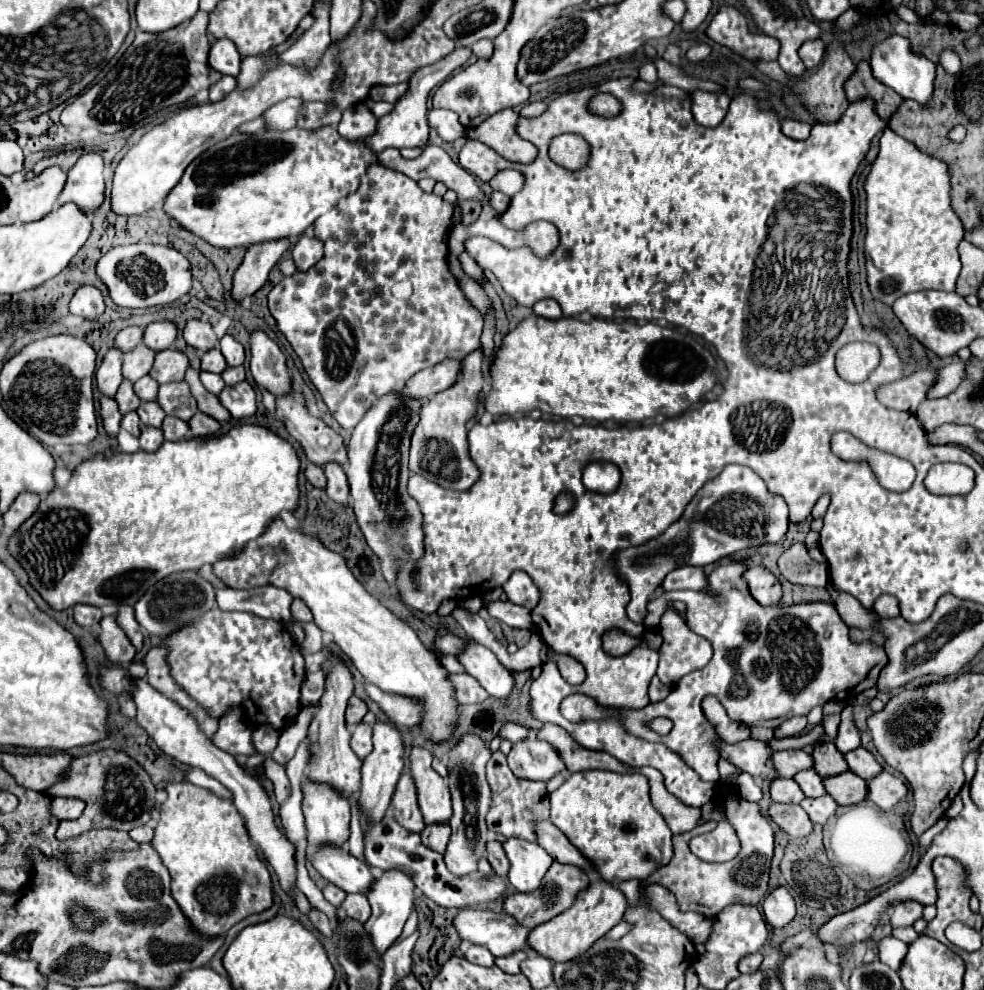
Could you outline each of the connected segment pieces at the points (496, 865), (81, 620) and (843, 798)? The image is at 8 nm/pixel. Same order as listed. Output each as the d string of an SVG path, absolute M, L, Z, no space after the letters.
M492 839L492 841L488 841L486 851L488 851L488 861L490 861L492 869L494 869L500 877L506 877L506 873L508 873L508 857L504 855L502 843L496 841L496 839Z
M74 605L74 621L82 627L92 627L102 619L102 611L92 605Z
M852 771L824 779L824 787L838 805L856 805L866 797L866 781Z

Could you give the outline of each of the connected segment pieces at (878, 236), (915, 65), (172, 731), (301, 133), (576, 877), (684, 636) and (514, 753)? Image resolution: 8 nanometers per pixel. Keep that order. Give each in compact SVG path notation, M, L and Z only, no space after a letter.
M884 129L880 153L864 181L866 191L866 279L876 301L892 305L898 297L924 289L954 291L960 273L958 243L964 227L950 207L948 167L918 151L910 141Z
M890 35L882 41L878 41L872 47L872 57L870 57L870 65L872 65L872 73L874 77L894 89L902 99L916 99L918 103L928 103L928 99L932 97L932 89L934 89L934 77L936 77L936 65L928 59L924 59L920 53L912 51L912 45L906 37L900 35Z
M102 667L100 669L100 681L102 685L110 691L120 695L122 691L130 691L136 707L138 707L138 723L148 731L148 735L156 741L156 745L170 757L188 763L192 767L200 767L204 773L208 773L210 777L214 777L216 781L220 781L226 789L230 789L234 793L234 805L238 809L238 813L244 819L246 831L252 839L252 843L264 853L266 861L274 867L278 881L282 885L282 889L290 895L292 901L296 901L294 897L294 887L296 887L296 859L294 859L294 845L288 841L288 837L284 835L284 831L278 829L278 825L274 823L274 813L272 813L272 805L270 805L270 797L266 793L266 789L258 783L256 777L252 777L246 769L242 769L236 759L224 751L220 751L216 745L212 745L212 741L198 729L196 721L188 715L188 711L184 711L182 707L178 707L174 701L166 699L160 691L156 691L152 685L148 685L146 681L132 681L130 677L126 677L126 669L122 667Z
M330 125L310 131L294 127L288 131L260 131L252 135L234 133L232 137L204 151L188 165L180 183L168 195L164 209L180 227L222 249L240 245L250 247L252 243L266 243L276 239L294 239L312 227L320 215L328 215L326 211L332 207L330 219L344 219L338 207L356 195L360 189L360 179L374 159L376 157L372 155L372 149L368 149L364 141L344 139Z
M554 861L552 867L550 867L550 871L544 877L542 887L538 891L534 891L534 893L514 893L514 895L506 897L504 911L508 915L512 915L518 923L524 923L524 927L532 931L536 925L550 921L552 917L560 915L570 905L574 905L578 893L584 891L588 887L588 883L590 883L588 875L580 867L576 867L576 865L564 865L564 863Z
M668 609L662 615L660 633L664 643L660 649L656 675L664 685L676 685L686 673L696 671L710 661L710 643L704 637L692 633L686 621L674 609Z
M536 735L512 745L512 751L508 753L508 767L516 777L532 781L548 781L566 769L556 749L548 741L536 739Z

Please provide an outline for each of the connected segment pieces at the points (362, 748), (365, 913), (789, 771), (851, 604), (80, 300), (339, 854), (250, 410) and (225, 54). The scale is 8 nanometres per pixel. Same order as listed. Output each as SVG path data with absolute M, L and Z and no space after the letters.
M360 723L354 727L354 733L352 733L352 751L364 759L370 751L372 751L372 725L366 725L366 723Z
M348 895L342 903L342 909L344 913L348 913L348 919L360 921L360 923L364 923L370 917L370 905L364 895Z
M802 749L778 751L770 755L770 763L778 777L794 777L798 771L812 767L812 755Z
M832 583L826 585L828 593L832 595L832 601L840 613L840 617L844 619L846 625L850 627L860 627L860 629L868 629L874 623L874 615L870 615L860 603L858 599L854 599L852 595L840 591L838 587L832 587Z
M92 285L80 287L70 301L70 313L82 315L86 319L94 319L96 315L100 315L104 311L104 307L106 305L104 305L102 291L98 287L92 287Z
M320 847L310 851L310 857L318 873L344 893L368 893L374 883L370 867L342 847Z
M248 381L238 383L236 387L226 387L218 395L218 399L236 419L250 417L256 413L256 393Z
M230 39L214 41L208 61L222 75L230 75L230 77L238 77L240 75L242 55L236 51L236 45Z

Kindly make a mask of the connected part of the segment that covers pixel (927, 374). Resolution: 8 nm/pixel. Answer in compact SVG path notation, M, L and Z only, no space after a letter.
M920 371L906 379L900 379L896 383L888 383L878 387L876 397L884 407L896 409L896 411L910 411L916 413L918 405L926 399L928 387L934 383L936 371Z

